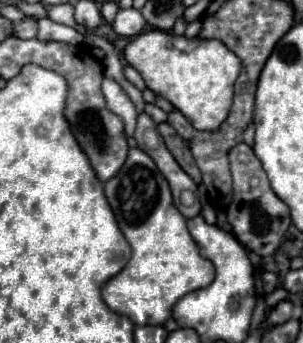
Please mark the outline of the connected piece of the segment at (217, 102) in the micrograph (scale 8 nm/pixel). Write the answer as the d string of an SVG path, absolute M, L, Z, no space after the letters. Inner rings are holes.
M146 30L124 48L124 58L134 66L146 86L178 108L196 130L216 130L232 106L234 82L240 74L240 58L216 38L186 38L162 30Z

